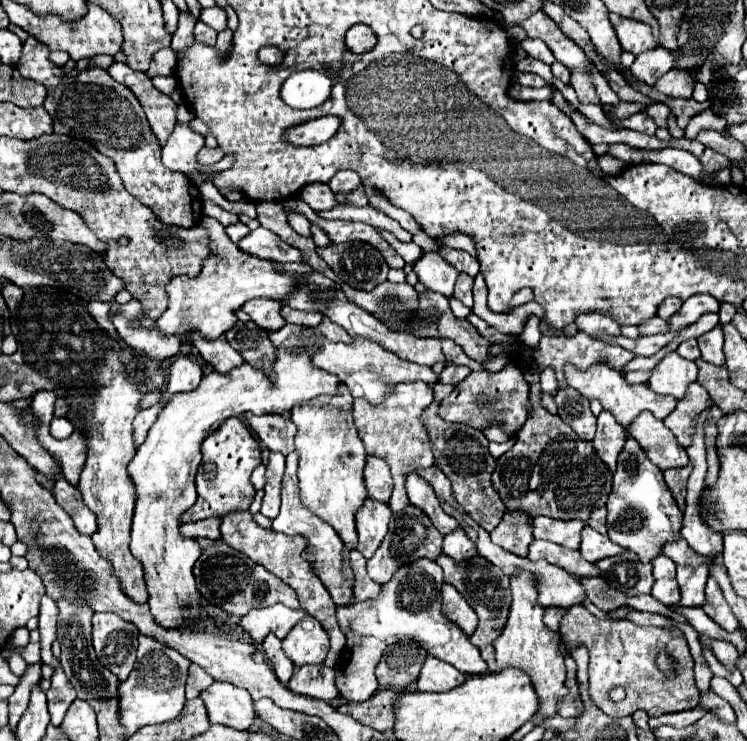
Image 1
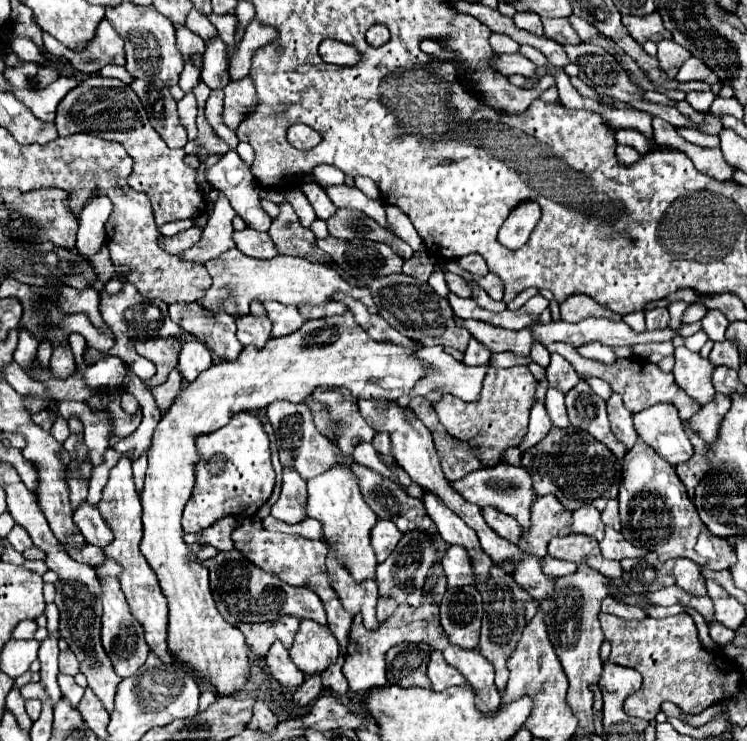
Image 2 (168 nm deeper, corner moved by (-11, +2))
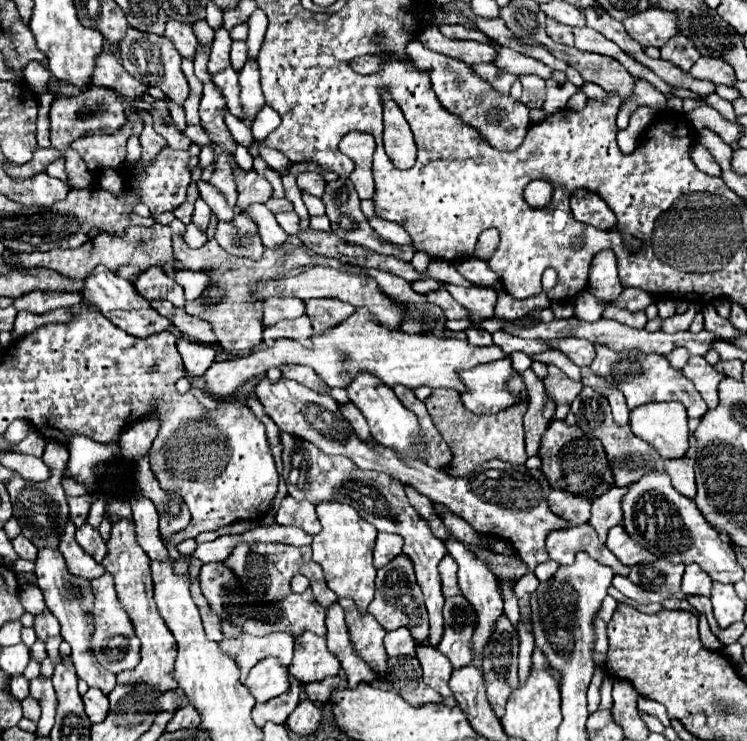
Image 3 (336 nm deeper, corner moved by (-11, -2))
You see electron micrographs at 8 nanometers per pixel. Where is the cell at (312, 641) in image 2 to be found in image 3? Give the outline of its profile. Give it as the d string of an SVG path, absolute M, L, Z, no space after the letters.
M303 633L295 637L295 655L289 673L301 683L323 681L325 677L335 677L341 671L339 661L327 651L325 637L315 633Z

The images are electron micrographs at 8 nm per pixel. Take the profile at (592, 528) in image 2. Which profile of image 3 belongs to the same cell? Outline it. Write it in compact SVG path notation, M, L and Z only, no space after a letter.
M611 487L607 493L603 493L593 501L589 523L595 527L595 531L599 533L599 541L603 543L607 541L609 529L623 521L621 499L625 493L627 493L627 487Z

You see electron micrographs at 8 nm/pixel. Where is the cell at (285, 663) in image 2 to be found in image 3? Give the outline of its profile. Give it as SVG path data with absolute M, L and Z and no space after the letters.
M273 659L259 661L259 665L255 665L247 675L245 687L257 699L257 703L267 703L269 699L279 697L289 689L287 667L279 665Z

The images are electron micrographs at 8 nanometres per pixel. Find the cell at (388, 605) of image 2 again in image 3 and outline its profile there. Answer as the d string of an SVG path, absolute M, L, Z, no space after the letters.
M397 629L385 635L385 649L389 657L415 657L415 643L407 629Z

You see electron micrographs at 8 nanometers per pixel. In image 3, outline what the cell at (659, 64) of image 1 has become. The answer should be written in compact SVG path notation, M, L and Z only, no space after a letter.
M675 35L671 37L671 41L667 41L667 45L661 49L661 59L671 61L673 65L681 67L683 71L689 71L695 61L699 59L699 49L693 45L693 41L689 41L685 35Z

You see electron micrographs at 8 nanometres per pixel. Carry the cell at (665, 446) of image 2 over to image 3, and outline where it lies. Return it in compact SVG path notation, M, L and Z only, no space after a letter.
M679 401L647 403L631 409L631 429L651 443L663 459L679 459L687 451L687 413Z

